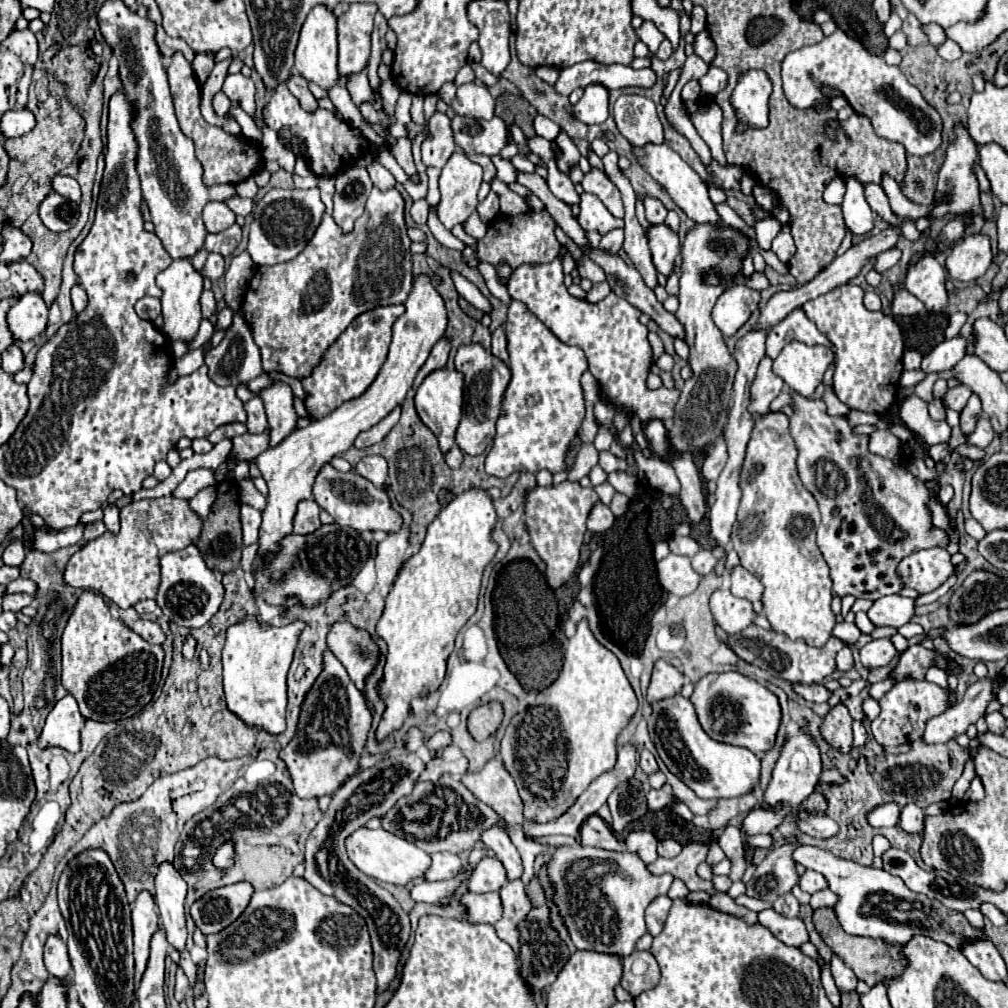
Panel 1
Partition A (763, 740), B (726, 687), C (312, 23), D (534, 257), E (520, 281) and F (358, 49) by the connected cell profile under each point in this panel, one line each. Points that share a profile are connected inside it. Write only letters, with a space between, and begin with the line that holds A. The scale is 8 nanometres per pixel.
A B
C
D
E
F

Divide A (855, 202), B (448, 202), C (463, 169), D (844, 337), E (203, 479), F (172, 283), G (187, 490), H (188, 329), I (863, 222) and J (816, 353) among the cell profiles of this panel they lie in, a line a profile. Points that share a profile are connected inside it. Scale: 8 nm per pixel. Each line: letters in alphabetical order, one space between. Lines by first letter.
A I
B C
D
E G
F H
J

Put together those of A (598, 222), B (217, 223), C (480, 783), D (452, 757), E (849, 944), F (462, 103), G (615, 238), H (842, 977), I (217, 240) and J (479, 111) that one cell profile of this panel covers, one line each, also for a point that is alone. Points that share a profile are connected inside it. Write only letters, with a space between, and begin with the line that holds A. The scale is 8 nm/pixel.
A
B
C
D
E
F J
G
H
I

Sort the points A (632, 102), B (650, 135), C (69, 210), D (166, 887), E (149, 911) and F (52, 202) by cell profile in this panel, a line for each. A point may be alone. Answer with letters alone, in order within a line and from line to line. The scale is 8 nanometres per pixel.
A B
C F
D
E

